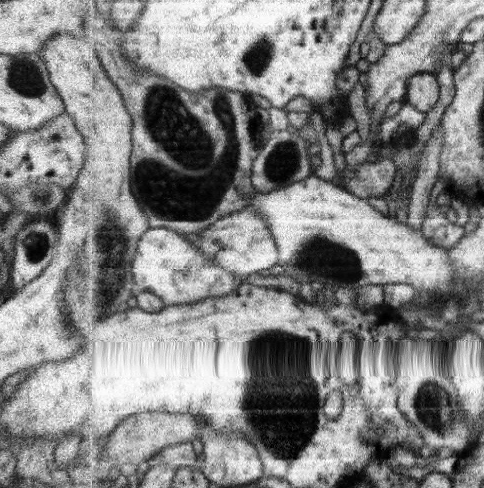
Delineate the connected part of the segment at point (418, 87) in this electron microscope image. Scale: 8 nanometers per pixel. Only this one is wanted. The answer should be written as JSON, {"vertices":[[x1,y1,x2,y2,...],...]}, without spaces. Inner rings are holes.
{"vertices":[[422,72,414,76,408,88,408,102,422,112,430,112,442,98,442,86,438,74]]}

